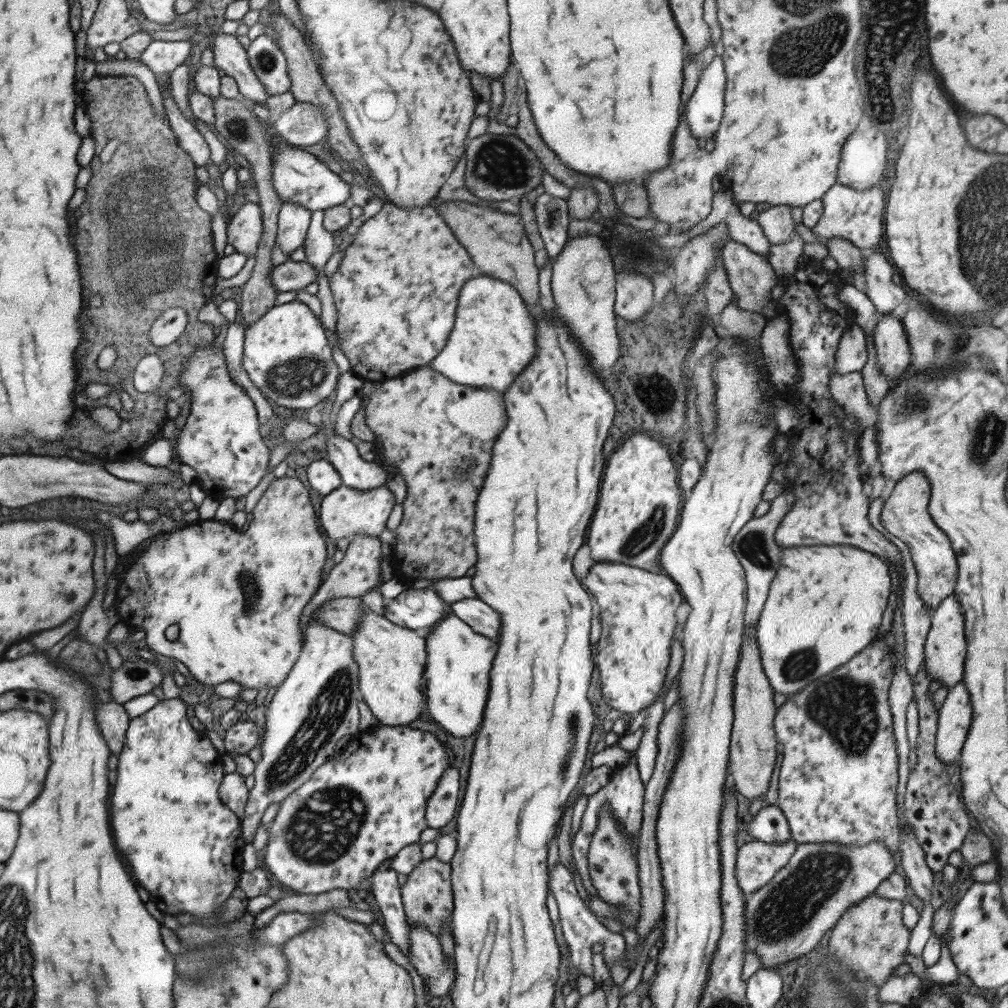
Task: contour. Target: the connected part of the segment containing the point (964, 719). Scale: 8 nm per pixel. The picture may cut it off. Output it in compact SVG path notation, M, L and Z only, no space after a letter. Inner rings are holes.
M965 683L949 687L938 709L935 736L935 757L945 763L956 762L960 756L971 723L972 710Z

